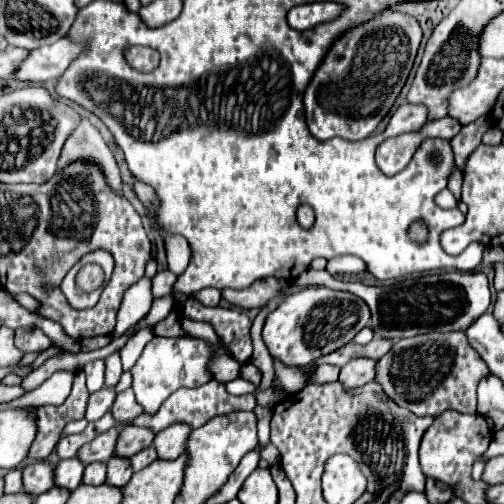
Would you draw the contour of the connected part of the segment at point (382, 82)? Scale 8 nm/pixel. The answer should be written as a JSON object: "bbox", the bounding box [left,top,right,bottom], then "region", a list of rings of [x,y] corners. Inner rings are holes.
{"bbox":[304,9,422,139],"region":[[[394,9],[384,11],[366,25],[360,25],[340,37],[324,57],[324,63],[314,73],[306,93],[304,109],[310,133],[316,139],[366,139],[378,123],[388,115],[400,95],[416,51],[422,39],[422,29],[414,17]]]}

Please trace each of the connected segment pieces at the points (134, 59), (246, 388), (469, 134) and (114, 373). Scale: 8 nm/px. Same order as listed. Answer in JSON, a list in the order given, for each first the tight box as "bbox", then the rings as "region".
[{"bbox":[126,47,160,73],"region":[[[130,47],[130,49],[126,49],[126,61],[134,69],[148,73],[156,67],[156,63],[160,61],[160,55],[156,55],[156,51],[148,49],[148,47]]]},{"bbox":[228,379,256,395],"region":[[[236,379],[236,381],[230,381],[228,383],[228,391],[230,393],[236,393],[236,395],[244,395],[244,393],[256,393],[256,385],[246,381],[246,379]]]},{"bbox":[450,117,492,173],"region":[[[480,117],[476,123],[472,125],[464,125],[462,133],[458,133],[450,143],[454,149],[454,157],[456,157],[456,167],[460,169],[460,173],[464,173],[466,169],[466,161],[470,157],[470,153],[482,143],[482,135],[492,127],[490,117]]]},{"bbox":[106,353,122,387],"region":[[[112,353],[106,359],[106,387],[114,387],[122,375],[122,363],[120,363],[120,353]]]}]

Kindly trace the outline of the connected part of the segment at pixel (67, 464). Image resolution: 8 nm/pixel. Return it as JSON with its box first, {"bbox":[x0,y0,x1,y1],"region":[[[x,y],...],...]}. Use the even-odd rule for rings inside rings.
{"bbox":[56,457,84,491],"region":[[[78,457],[56,463],[56,485],[72,491],[82,483],[82,477],[84,477],[84,463]]]}

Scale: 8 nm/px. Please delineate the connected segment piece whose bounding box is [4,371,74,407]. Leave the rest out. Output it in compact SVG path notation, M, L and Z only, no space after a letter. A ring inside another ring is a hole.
M58 371L50 379L46 379L40 387L26 393L20 399L14 399L10 403L4 403L4 407L16 407L16 405L62 405L64 399L70 395L74 373Z

